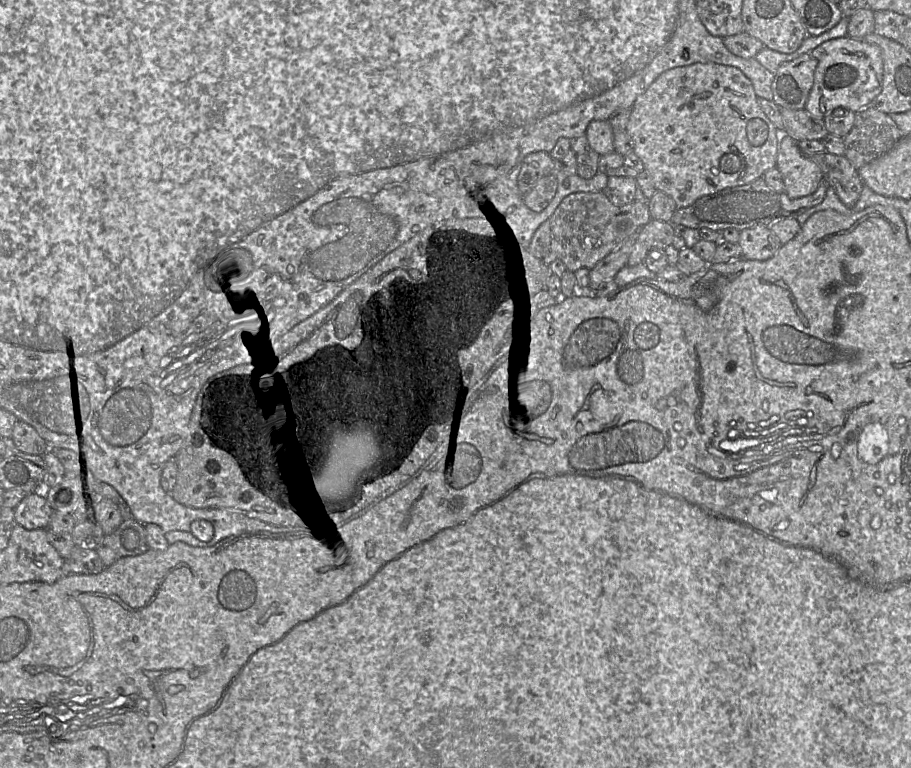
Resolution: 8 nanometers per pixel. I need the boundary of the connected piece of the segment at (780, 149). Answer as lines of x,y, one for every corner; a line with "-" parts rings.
782,134
777,147
776,168
784,181
784,193
791,199
814,193
823,181
820,168
802,153
797,142

